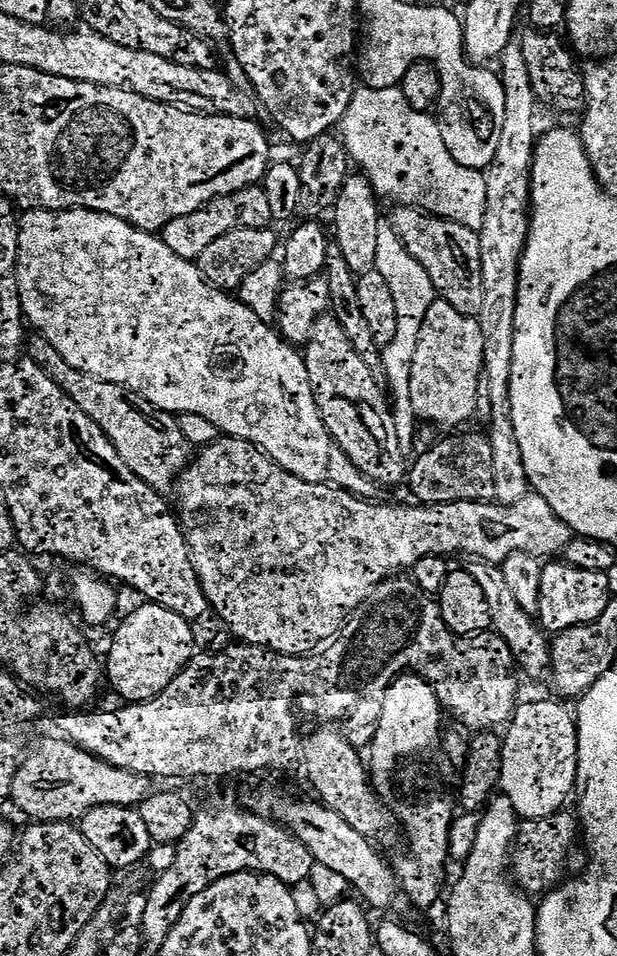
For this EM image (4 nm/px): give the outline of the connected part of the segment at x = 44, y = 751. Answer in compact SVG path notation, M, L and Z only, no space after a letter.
M59 738L60 740L48 740L32 757L25 759L20 765L18 774L14 778L12 783L12 800L14 804L17 804L22 811L28 816L33 816L32 820L36 822L43 821L47 818L49 821L65 821L65 822L76 822L85 816L92 808L106 807L108 804L113 804L119 808L130 808L133 806L139 806L143 804L150 796L153 795L154 787L152 788L153 781L147 776L139 776L134 774L130 770L122 770L118 766L113 764L107 764L105 760L99 760L97 756L91 756L86 750L82 750L78 745L73 744L71 740L67 738Z

